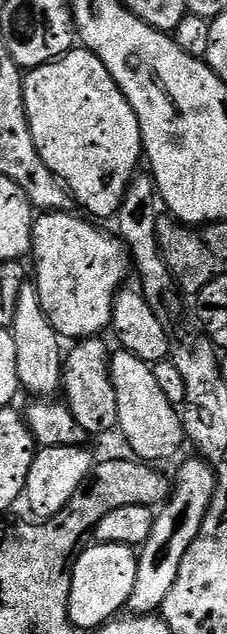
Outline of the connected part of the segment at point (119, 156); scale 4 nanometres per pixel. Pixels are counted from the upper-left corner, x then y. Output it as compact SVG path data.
M78 46L51 64L29 69L24 76L24 106L36 150L40 158L44 158L48 170L69 188L79 205L83 204L91 212L91 217L113 217L139 171L138 163L143 163L144 153L140 122L112 74L108 74L104 62L100 62L94 52Z

